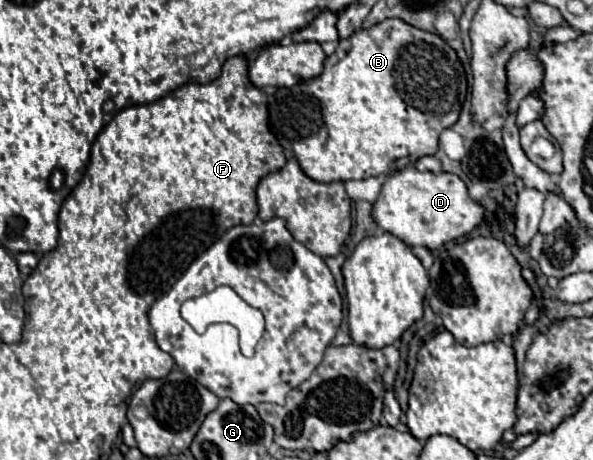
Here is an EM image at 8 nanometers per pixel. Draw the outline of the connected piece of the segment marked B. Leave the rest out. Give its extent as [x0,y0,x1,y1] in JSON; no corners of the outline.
[269,18,467,182]

